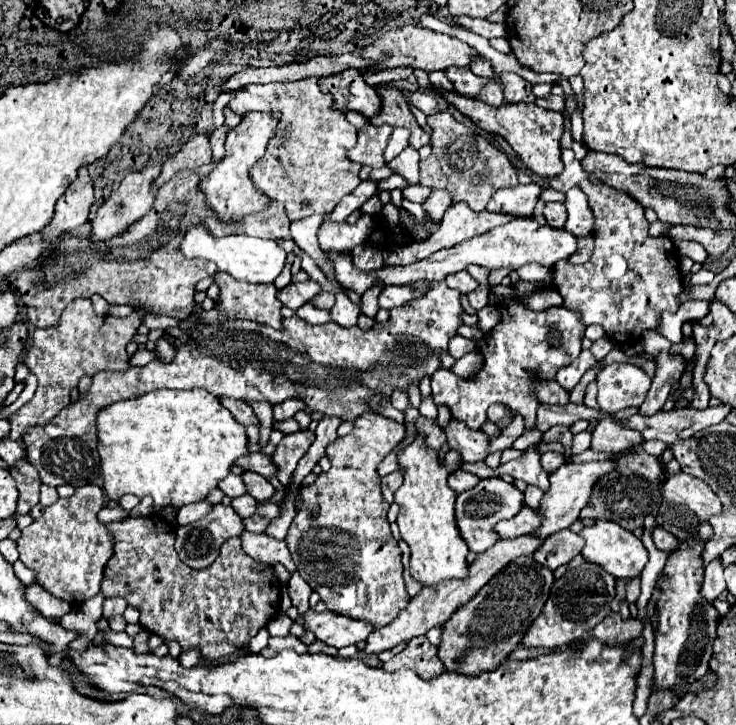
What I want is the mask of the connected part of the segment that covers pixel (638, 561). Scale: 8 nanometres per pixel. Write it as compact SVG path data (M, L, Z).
M598 521L594 527L584 527L580 531L580 535L586 541L586 545L582 549L582 555L586 557L586 561L602 565L608 573L612 573L618 579L640 577L644 565L648 563L648 551L644 547L644 543L632 531L626 531L624 527L616 525L614 521Z

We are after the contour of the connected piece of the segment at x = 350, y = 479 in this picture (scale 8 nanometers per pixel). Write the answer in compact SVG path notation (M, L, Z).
M364 413L364 417L358 417L350 435L338 437L332 445L326 447L326 455L330 457L332 467L330 471L320 473L314 483L302 489L302 509L294 517L286 535L290 555L300 575L320 595L326 607L338 615L368 621L374 629L380 629L396 619L410 601L402 577L400 547L390 533L390 523L386 517L390 505L382 497L382 477L376 471L376 467L396 447L404 433L406 431L402 423L380 417L378 413Z

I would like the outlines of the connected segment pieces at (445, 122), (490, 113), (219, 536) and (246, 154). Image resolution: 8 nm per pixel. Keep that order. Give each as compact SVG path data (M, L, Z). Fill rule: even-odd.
M442 111L428 115L428 125L432 129L432 155L420 161L420 185L448 189L454 203L468 203L476 211L486 207L496 189L518 185L518 169L508 161L508 157L484 135L464 129L464 123L460 123L452 113Z
M470 99L470 119L492 133L502 135L512 149L518 153L522 163L534 171L536 175L548 179L562 173L564 163L560 159L560 137L564 133L564 117L562 113L554 113L530 103L516 103L516 105L502 105L500 109L490 109L480 99Z
M220 503L220 505L214 505L214 509L204 519L184 525L184 527L176 527L176 551L188 567L206 569L218 557L220 545L230 537L240 537L242 533L244 533L242 519L236 515L236 511L232 507L226 507Z
M246 113L242 117L242 123L232 129L226 137L226 157L216 163L214 171L210 171L200 181L200 191L206 197L206 207L212 209L222 223L241 221L250 213L266 211L270 205L270 199L260 193L250 177L250 169L264 157L264 149L274 135L276 129L276 117L268 117L266 113Z

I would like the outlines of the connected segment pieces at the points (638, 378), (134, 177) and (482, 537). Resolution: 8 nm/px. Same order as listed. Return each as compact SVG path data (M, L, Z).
M630 363L606 365L598 375L598 405L608 415L614 415L626 407L642 405L648 389L650 377L644 369Z
M160 165L146 167L142 171L132 171L130 175L126 175L124 181L120 183L120 187L100 205L98 215L92 221L92 237L94 239L112 239L112 237L118 237L130 225L134 225L144 215L148 215L150 209L152 209L152 205L154 205L154 201L156 201L156 193L152 191L152 181L158 175L160 175Z
M492 477L492 479L480 479L480 483L474 489L468 489L458 495L456 499L456 525L460 529L460 535L468 541L470 551L484 553L488 551L500 535L494 531L496 523L502 519L516 517L524 507L524 491L520 491L514 483L506 483L504 479Z

